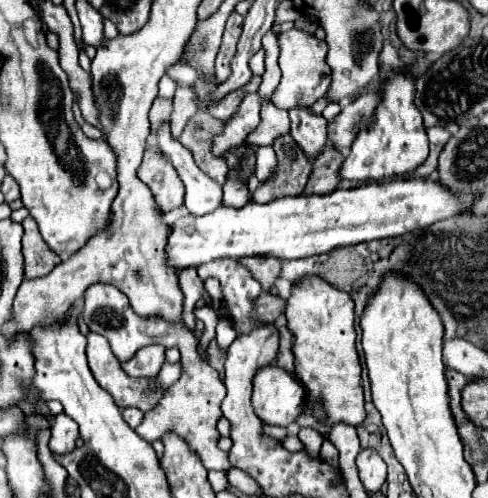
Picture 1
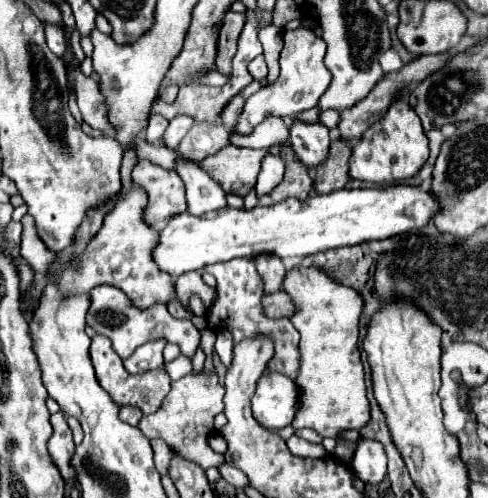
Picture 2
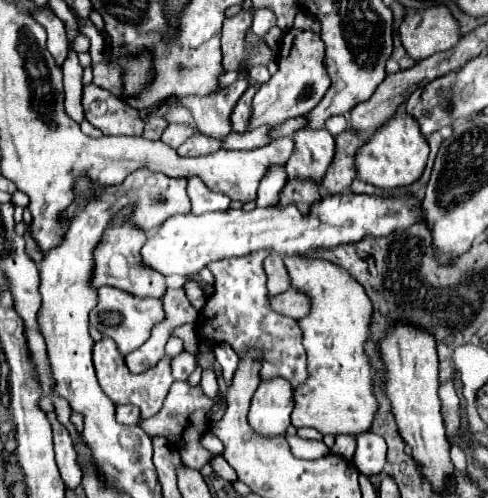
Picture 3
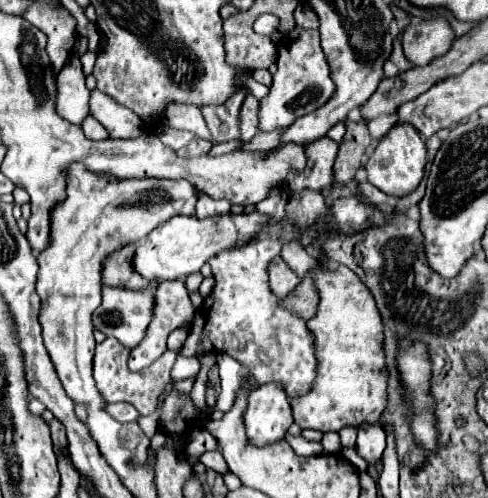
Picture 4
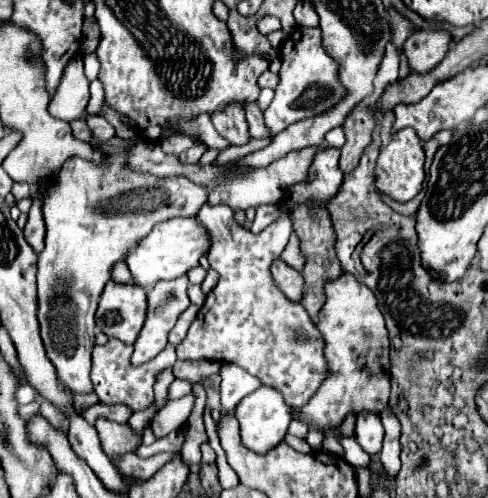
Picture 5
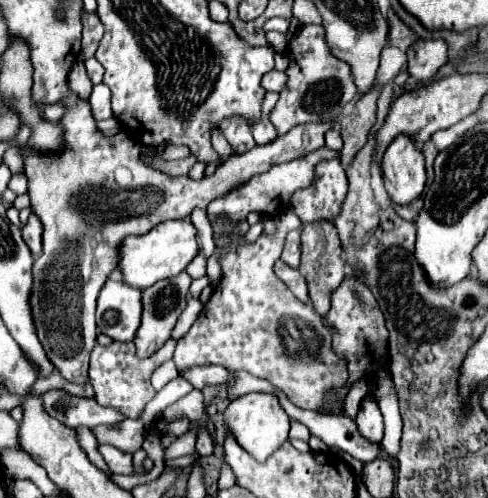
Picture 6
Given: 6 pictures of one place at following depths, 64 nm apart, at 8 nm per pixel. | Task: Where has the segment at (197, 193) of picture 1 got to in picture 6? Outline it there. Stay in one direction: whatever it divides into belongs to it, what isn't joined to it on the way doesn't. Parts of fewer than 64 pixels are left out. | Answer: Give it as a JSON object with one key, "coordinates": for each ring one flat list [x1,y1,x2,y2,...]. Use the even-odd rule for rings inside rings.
{"coordinates":[[292,210,282,212,274,220,276,230,272,234,262,232,254,244,248,244,244,236,234,238,236,222,230,216,214,216,210,224,216,250,224,250,218,258,222,278,198,320,176,344,174,362,178,370,204,364,246,370,282,390,298,408,316,410,320,404,332,406,334,400,326,392,348,380,346,362,332,352,332,330,324,326,324,320,320,314,316,316,310,304,296,300,272,270,282,254,286,234,300,228,300,218]]}

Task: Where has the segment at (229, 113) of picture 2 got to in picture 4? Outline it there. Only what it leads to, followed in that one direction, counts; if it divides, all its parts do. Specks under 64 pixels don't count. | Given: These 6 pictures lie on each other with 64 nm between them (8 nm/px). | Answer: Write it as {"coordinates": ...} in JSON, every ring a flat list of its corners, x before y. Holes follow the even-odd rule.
{"coordinates":[[252,92,246,94,244,104,240,108,240,138,250,142,258,134,258,100]]}

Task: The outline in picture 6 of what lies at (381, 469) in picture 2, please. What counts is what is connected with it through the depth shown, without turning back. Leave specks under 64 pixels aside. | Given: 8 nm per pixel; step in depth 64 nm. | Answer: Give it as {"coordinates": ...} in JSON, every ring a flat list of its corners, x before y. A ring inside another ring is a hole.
{"coordinates":[[366,398,360,404,360,412,356,416,356,426,360,428,360,434,370,440,372,444,380,444,384,436,384,424,382,424,382,414,380,408,374,400]]}

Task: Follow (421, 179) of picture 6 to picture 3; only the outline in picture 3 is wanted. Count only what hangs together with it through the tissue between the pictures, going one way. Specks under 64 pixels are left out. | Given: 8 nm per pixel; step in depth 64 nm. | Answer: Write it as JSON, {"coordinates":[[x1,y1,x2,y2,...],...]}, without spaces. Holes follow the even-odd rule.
{"coordinates":[[398,108,394,116,380,126,374,136,370,136,364,146,356,152,356,174,360,180,374,184,382,190,394,190,400,186,408,186,422,176,422,170,428,160,428,142,420,132,414,116,408,116,404,108]]}

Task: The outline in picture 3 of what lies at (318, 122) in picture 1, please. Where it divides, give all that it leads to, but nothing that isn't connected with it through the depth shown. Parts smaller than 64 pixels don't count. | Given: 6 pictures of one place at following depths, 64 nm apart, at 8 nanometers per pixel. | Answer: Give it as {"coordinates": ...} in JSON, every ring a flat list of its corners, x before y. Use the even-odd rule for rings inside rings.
{"coordinates":[[300,128,294,132,294,154,286,162,288,178,312,178,320,182,334,156,334,136,326,130]]}

